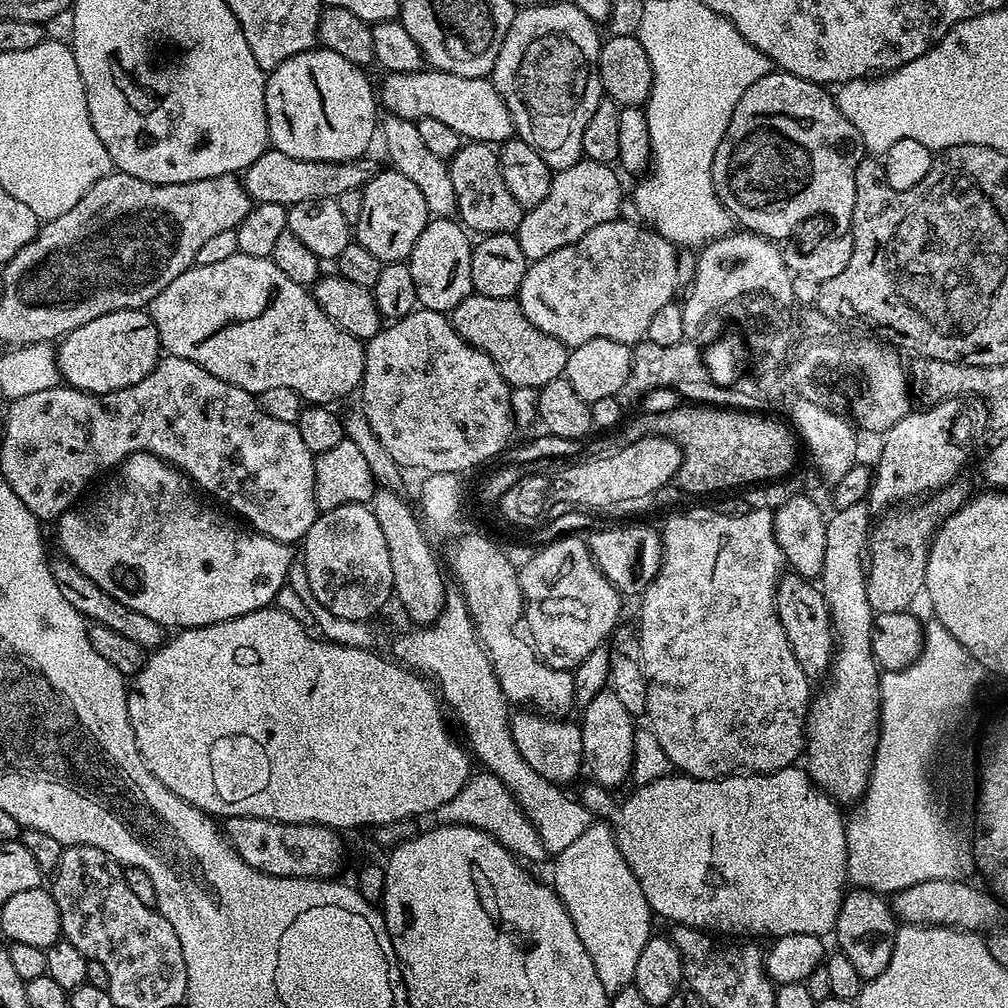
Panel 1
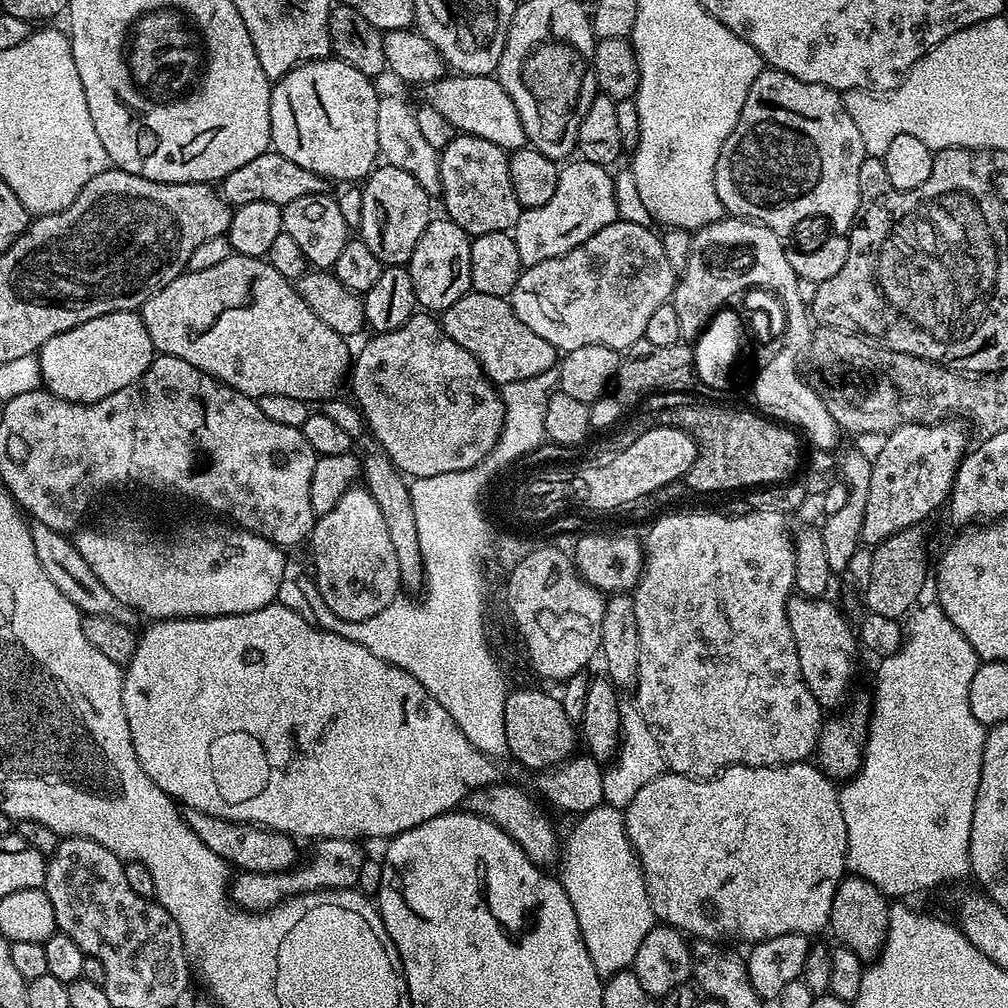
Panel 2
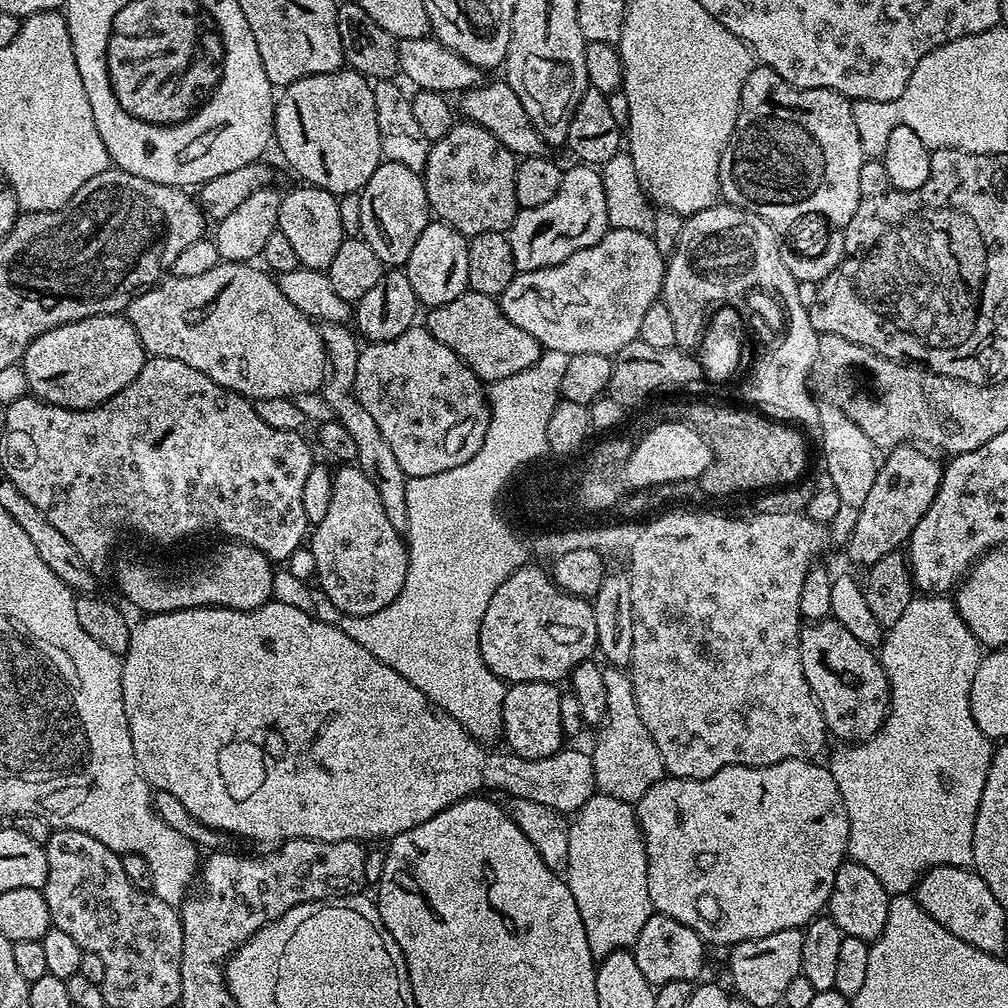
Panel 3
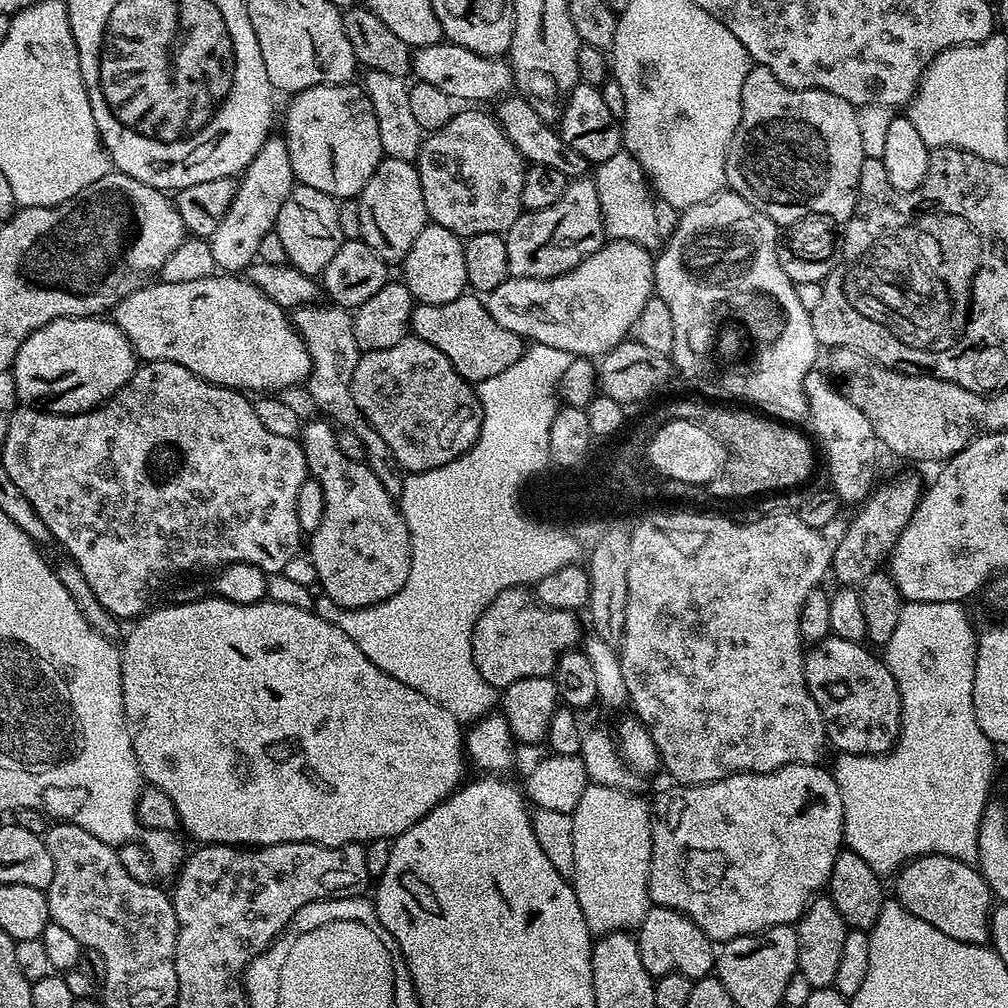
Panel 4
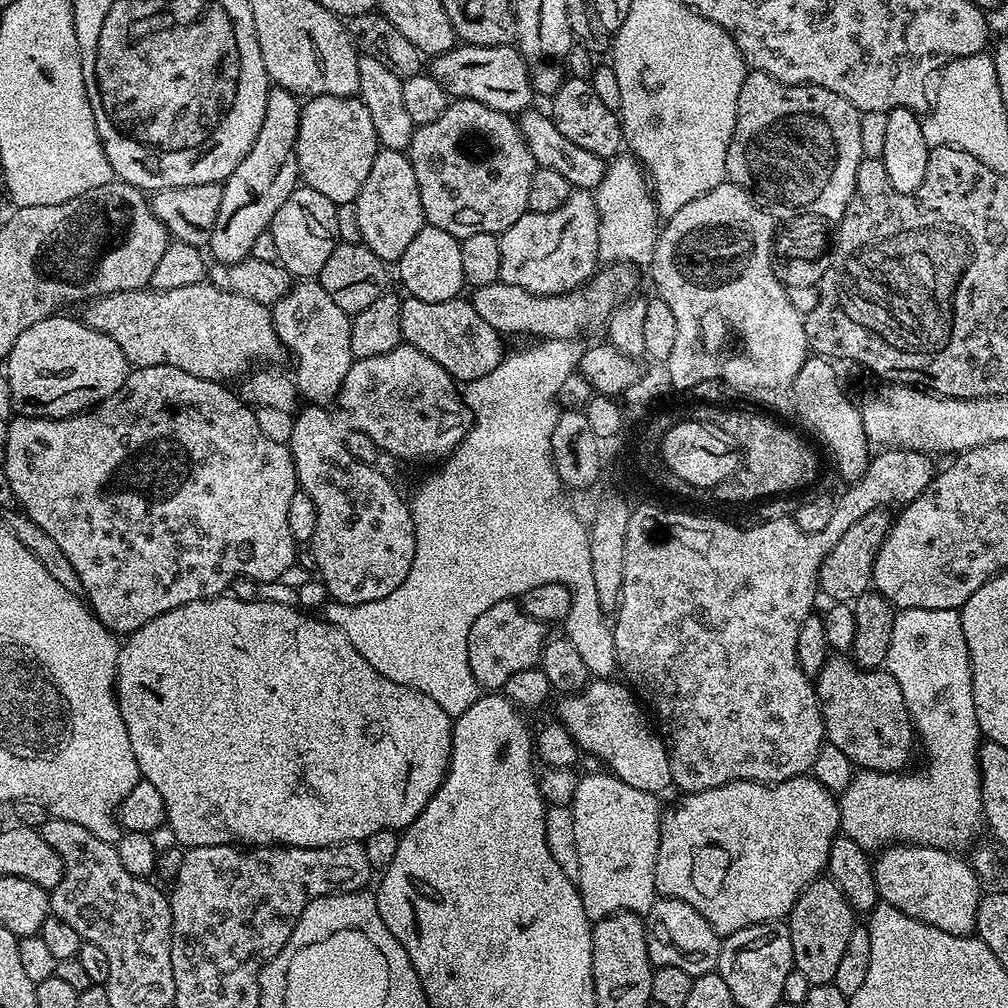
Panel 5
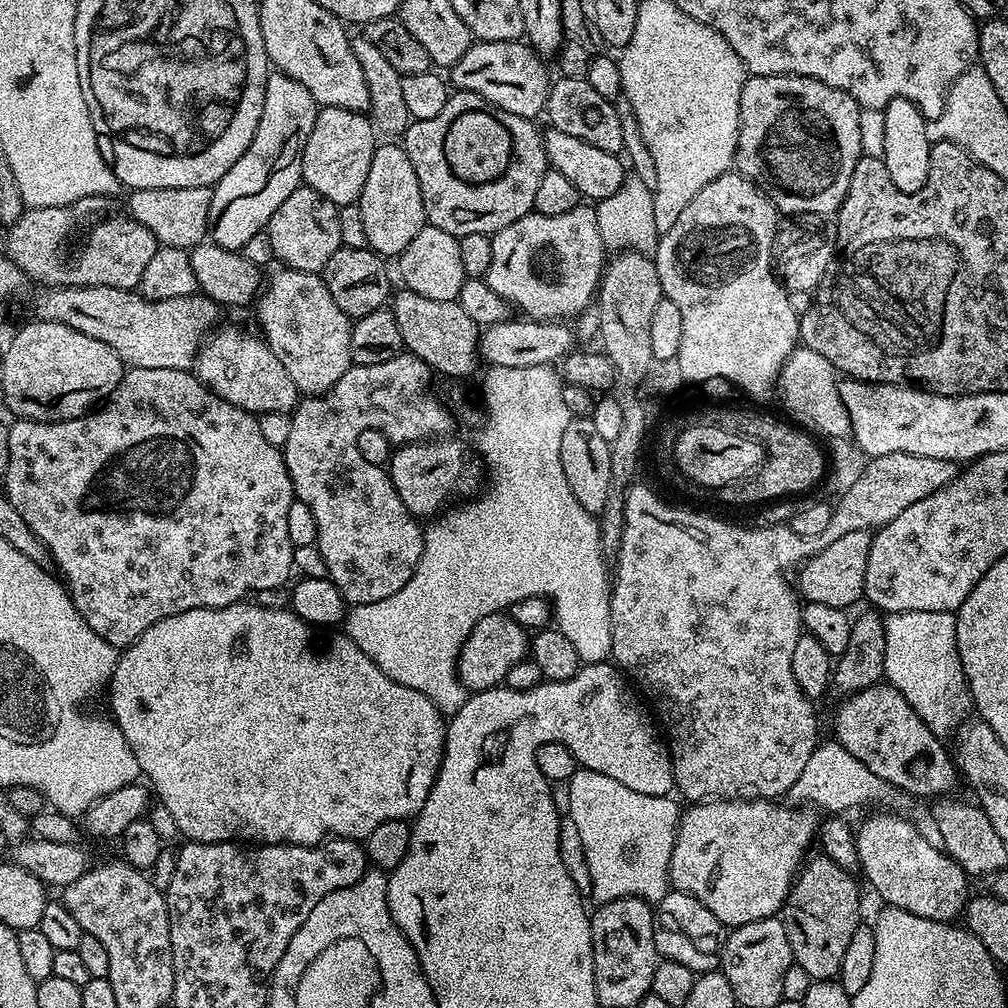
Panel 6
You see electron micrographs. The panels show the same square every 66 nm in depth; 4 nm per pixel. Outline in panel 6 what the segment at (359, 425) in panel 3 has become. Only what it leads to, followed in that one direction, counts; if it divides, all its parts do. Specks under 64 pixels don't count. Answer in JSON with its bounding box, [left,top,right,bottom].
[255,267,353,396]

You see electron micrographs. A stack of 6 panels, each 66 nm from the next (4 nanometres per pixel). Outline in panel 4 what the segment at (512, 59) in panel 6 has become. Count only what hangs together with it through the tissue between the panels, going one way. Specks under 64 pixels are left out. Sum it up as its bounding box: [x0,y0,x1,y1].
[412,42,514,102]

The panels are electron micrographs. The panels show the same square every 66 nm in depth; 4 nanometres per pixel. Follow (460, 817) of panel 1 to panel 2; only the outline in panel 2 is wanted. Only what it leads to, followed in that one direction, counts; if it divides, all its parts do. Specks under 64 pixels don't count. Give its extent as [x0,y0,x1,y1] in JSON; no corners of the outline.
[466,782,560,868]

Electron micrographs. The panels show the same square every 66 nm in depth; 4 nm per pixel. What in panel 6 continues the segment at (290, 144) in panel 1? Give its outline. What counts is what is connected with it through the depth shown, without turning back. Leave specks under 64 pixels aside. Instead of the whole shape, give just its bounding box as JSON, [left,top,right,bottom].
[300,107,378,206]

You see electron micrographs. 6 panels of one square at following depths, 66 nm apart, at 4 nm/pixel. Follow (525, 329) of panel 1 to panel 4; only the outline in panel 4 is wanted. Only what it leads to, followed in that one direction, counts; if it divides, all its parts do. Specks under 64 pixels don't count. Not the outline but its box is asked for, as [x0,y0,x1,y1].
[410,294,526,382]

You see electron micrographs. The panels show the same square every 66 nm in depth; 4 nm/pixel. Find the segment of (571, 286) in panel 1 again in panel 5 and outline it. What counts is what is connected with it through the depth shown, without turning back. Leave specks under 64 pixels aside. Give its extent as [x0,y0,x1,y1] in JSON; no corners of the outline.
[470,263,636,340]

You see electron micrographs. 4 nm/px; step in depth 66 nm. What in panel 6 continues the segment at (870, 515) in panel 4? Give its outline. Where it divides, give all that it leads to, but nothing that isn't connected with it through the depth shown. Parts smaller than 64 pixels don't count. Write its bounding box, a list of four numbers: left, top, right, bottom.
[798,530,873,610]

